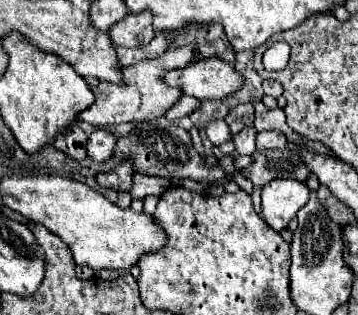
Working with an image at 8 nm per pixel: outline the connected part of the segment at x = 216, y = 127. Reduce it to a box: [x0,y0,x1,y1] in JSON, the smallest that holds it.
[205,119,233,145]

